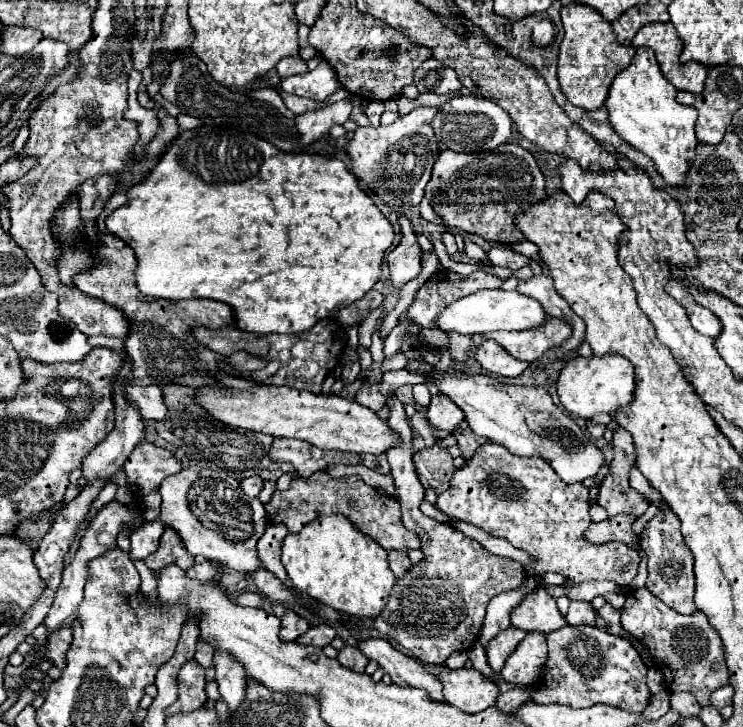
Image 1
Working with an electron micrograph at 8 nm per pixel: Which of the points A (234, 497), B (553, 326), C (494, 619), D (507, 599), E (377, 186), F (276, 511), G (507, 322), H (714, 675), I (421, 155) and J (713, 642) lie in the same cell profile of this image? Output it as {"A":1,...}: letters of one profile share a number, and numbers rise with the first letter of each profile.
{"A":1,"B":2,"C":3,"D":3,"E":4,"F":5,"G":6,"H":7,"I":4,"J":7}

